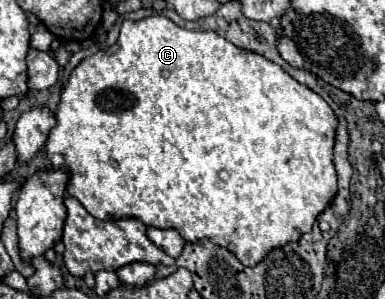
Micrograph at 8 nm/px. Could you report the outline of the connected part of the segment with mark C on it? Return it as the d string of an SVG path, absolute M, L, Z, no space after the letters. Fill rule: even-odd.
M152 16L138 22L124 20L116 44L84 58L72 70L68 84L60 94L54 118L56 126L50 130L46 156L52 162L52 168L62 168L68 172L70 180L66 192L74 196L94 218L138 218L146 226L176 228L186 242L208 240L210 244L228 248L244 266L256 266L272 248L284 246L286 242L296 242L300 234L310 232L316 216L330 206L336 194L336 170L332 164L336 116L332 108L316 92L296 82L278 64L268 62L264 56L254 52L240 54L240 48L220 34L184 30L164 16Z

